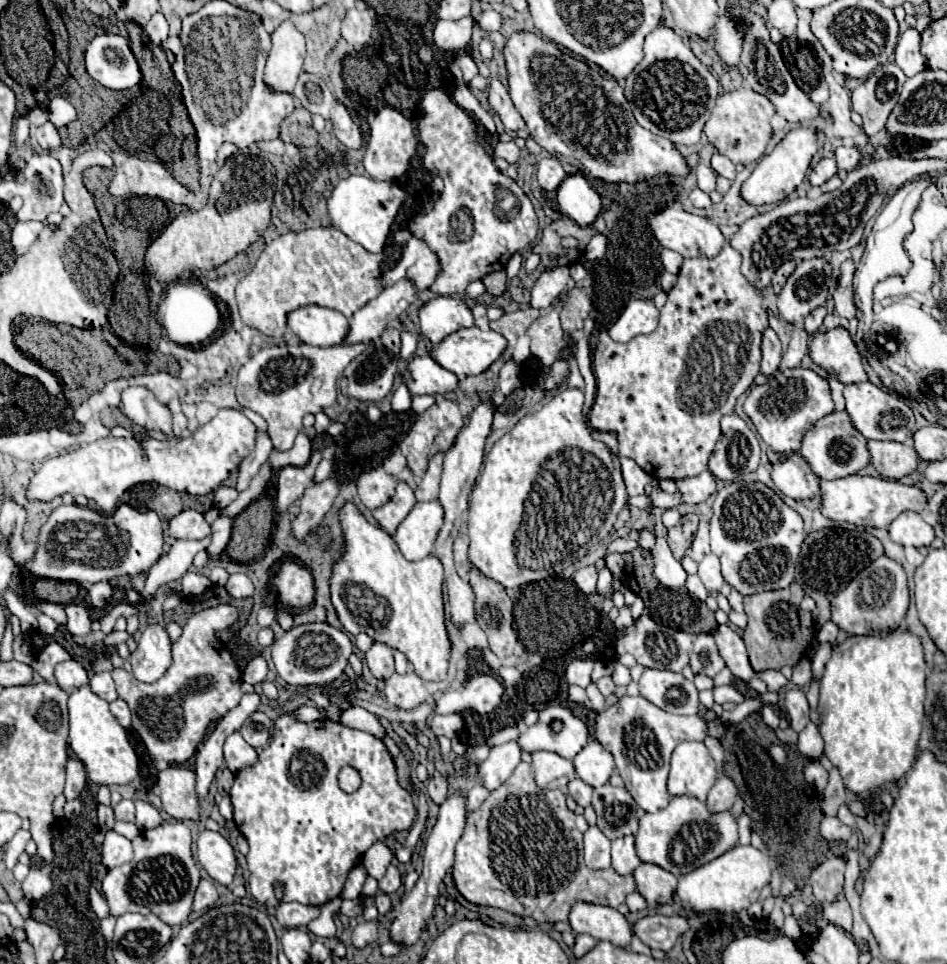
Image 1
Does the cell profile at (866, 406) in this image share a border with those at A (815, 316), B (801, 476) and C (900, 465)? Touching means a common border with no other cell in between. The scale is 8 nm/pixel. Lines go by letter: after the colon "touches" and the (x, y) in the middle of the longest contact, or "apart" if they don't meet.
A: apart
B: apart
C: touches (888, 440)

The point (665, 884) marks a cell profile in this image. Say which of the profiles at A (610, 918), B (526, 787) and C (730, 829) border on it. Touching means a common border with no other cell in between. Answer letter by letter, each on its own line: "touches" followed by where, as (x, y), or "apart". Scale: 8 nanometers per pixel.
A: apart
B: touches (634, 882)
C: touches (661, 867)

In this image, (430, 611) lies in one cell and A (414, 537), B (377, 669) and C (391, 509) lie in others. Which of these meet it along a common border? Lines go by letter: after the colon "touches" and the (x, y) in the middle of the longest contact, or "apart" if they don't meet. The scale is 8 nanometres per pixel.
A: touches (404, 556)
B: touches (384, 644)
C: touches (386, 531)

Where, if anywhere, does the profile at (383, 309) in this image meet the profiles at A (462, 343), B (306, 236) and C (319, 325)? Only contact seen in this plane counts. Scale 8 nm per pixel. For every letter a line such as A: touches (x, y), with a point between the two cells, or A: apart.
A: apart
B: touches (366, 303)
C: touches (348, 331)

